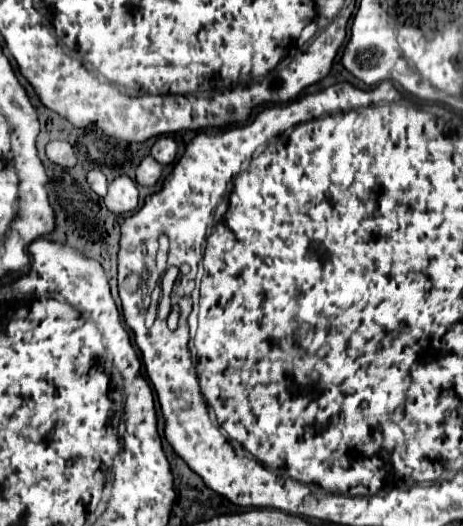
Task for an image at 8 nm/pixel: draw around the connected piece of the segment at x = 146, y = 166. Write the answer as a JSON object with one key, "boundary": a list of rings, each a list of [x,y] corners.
{"boundary":[[[151,155],[141,161],[137,167],[137,183],[139,185],[155,185],[163,175],[163,165],[157,163]]]}

